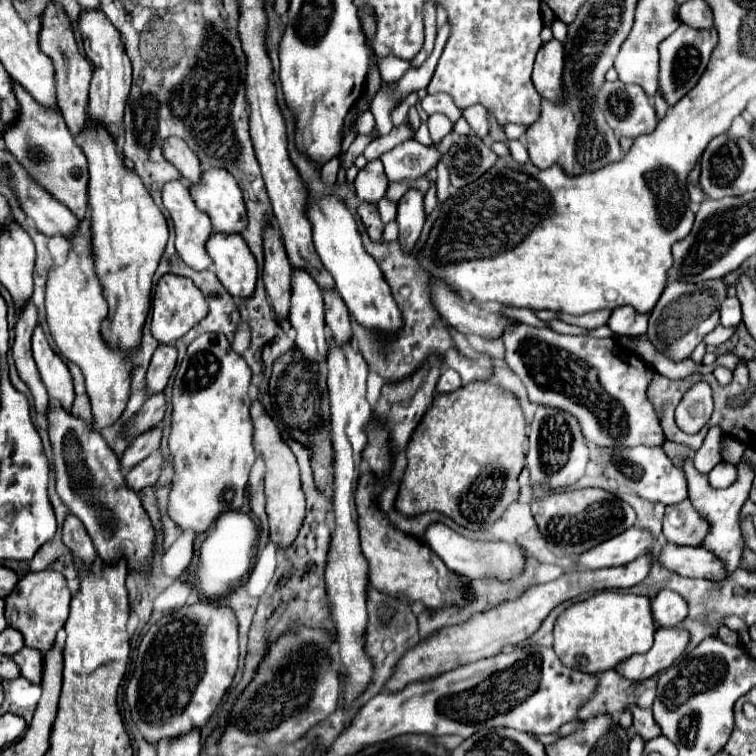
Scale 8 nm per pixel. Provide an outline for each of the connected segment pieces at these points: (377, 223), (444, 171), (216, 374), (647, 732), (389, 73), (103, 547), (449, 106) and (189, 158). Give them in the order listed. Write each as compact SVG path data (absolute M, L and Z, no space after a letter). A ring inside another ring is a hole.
M360 203L360 207L358 207L358 215L360 215L360 221L362 221L362 225L364 225L368 237L370 237L372 241L380 241L380 239L382 239L384 223L382 223L380 217L378 217L376 205Z
M438 163L436 167L436 195L438 195L438 203L442 205L442 201L446 201L446 197L450 197L450 179L448 179L448 167L444 163Z
M204 333L190 343L172 385L172 429L168 437L174 465L168 493L168 517L182 531L194 531L196 535L204 533L220 513L236 511L244 503L248 473L256 461L256 451L252 447L252 421L248 413L252 403L248 387L250 367L232 351L232 345L222 333Z
M628 705L626 711L632 713L632 723L634 731L630 731L632 735L640 735L644 742L661 735L661 729L653 717L652 709L642 709L638 705Z
M378 57L378 65L380 65L380 75L384 81L398 81L402 77L402 73L410 67L410 61L402 61L396 57Z
M48 407L48 437L54 457L56 493L84 523L98 555L104 561L124 557L128 567L142 569L154 551L154 529L140 497L126 487L116 453L90 423L60 407Z
M436 93L436 95L426 95L422 101L420 101L422 109L432 115L432 113L442 113L446 115L452 123L456 123L460 117L462 117L462 111L454 105L452 97L448 93Z
M170 137L164 141L162 145L164 149L164 157L178 167L178 171L182 173L184 179L190 181L190 185L198 185L198 181L202 179L202 169L200 169L200 161L198 157L192 153L192 149L186 145L186 141L178 139L178 137Z

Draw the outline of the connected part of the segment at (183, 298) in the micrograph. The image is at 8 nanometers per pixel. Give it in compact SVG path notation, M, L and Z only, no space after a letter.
M164 275L154 291L152 299L152 323L150 333L160 345L172 345L176 339L184 337L196 323L200 323L208 313L208 303L202 291L188 279L178 275Z

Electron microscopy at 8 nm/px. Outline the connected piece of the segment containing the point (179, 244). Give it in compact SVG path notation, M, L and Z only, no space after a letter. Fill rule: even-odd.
M170 181L164 185L162 189L162 201L164 201L164 207L166 211L170 213L172 221L174 221L174 231L176 231L176 253L182 257L182 261L196 269L196 271L206 271L210 269L212 265L212 259L210 255L206 253L206 241L210 239L210 235L214 233L212 231L212 221L210 217L200 211L196 205L194 205L194 199L190 195L190 189L182 183L182 181Z

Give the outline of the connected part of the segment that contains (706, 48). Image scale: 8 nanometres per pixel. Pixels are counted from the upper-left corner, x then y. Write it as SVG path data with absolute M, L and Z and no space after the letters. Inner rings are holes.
M680 25L670 37L666 37L660 43L660 75L658 75L658 83L660 83L660 93L666 99L666 103L672 107L676 105L690 89L694 89L694 85L698 83L698 79L702 77L702 73L706 71L706 65L710 61L712 51L718 45L718 37L716 37L716 29L692 29L688 25Z

